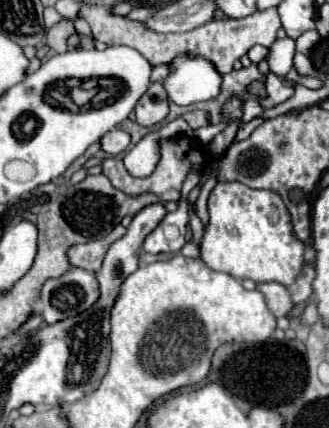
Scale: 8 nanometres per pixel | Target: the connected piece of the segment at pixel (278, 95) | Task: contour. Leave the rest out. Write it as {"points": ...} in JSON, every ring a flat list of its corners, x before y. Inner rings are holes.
{"points":[[268,74,268,82,266,82,266,90,268,94,264,98,258,98,258,104,266,110,266,108,274,108,282,102,286,102,292,94,294,94,294,86,286,86,282,78,278,78,276,74]]}

